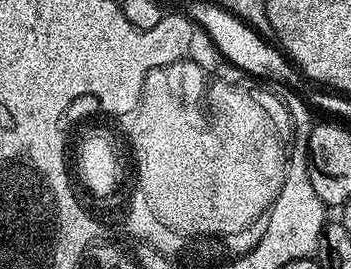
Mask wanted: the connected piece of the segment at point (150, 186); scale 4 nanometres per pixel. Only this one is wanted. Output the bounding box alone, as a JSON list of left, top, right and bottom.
[132,58,292,237]

